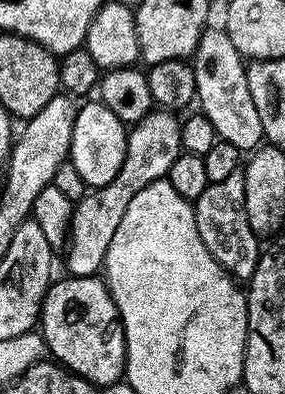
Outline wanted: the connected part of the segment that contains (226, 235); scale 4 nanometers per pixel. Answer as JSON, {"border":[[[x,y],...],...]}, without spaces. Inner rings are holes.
{"border":[[[237,170],[225,181],[208,183],[205,193],[193,201],[197,217],[197,233],[205,241],[205,249],[236,281],[250,281],[259,264],[261,239],[250,228],[245,207],[244,172]]]}

